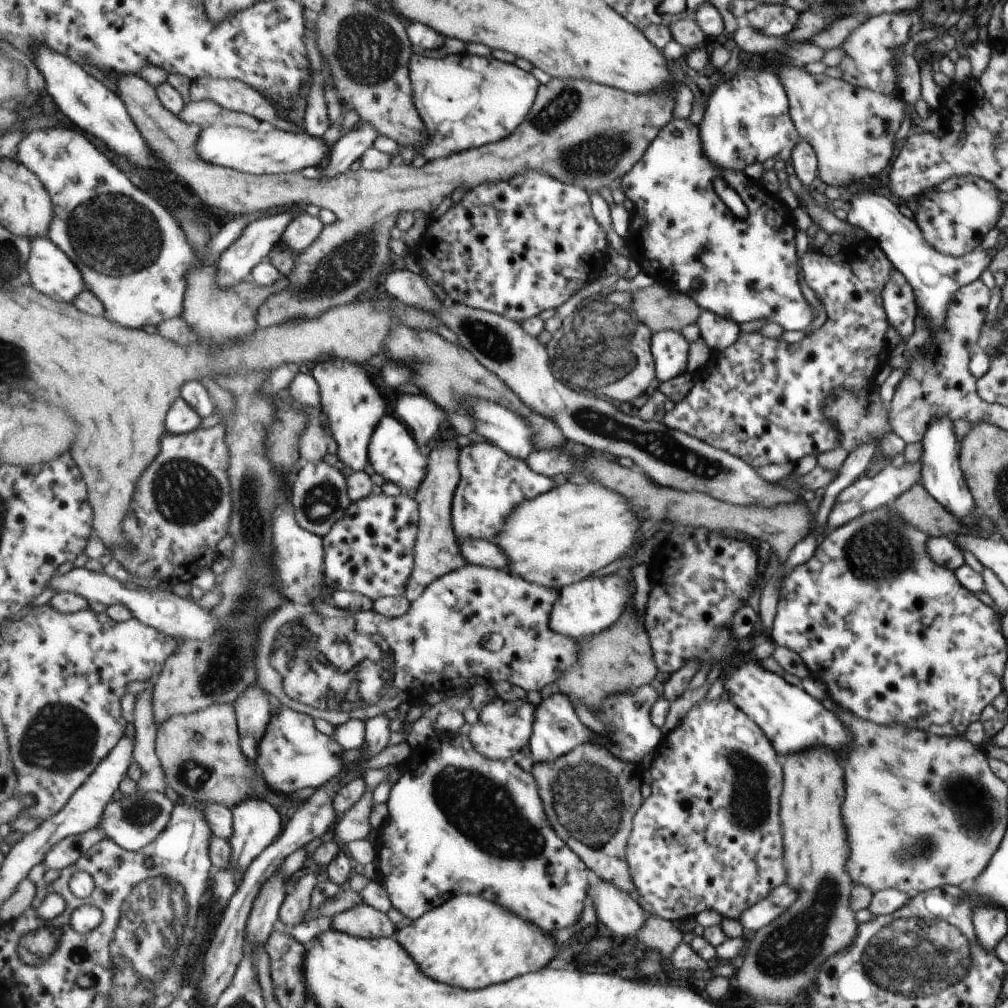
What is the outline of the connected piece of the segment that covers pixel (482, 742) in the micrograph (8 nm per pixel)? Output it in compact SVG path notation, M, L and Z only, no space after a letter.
M497 696L479 711L479 720L472 725L469 737L476 749L490 759L513 759L519 757L519 751L530 743L534 727L536 706L525 700L503 701Z

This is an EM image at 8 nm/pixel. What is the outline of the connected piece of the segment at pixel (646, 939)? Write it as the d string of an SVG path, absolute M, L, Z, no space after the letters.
M647 916L644 924L637 931L636 939L645 948L659 951L664 962L669 962L671 952L681 942L682 932L677 928L676 922L669 922L659 917Z

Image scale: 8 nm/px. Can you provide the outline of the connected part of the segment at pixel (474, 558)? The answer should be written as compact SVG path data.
M465 539L459 541L462 554L472 565L483 565L507 570L507 555L493 541L489 539Z

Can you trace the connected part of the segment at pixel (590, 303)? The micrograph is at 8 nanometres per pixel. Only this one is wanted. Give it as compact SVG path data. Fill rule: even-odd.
M612 290L607 297L589 296L582 300L575 311L564 318L563 326L552 335L546 344L552 363L553 374L574 391L588 393L609 400L621 400L631 404L641 392L647 390L649 382L656 376L651 358L651 331L637 318L631 303L633 294L628 291Z

